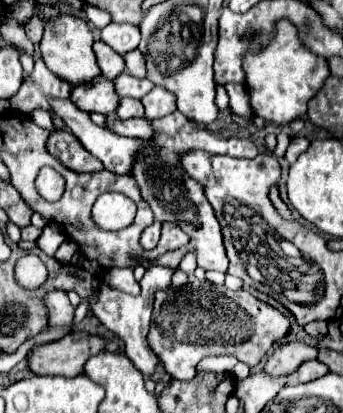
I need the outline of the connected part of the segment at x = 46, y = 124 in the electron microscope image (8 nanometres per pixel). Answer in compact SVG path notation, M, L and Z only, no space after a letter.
M36 109L29 114L29 117L35 124L49 130L50 133L56 130L52 123L51 113L49 111Z

